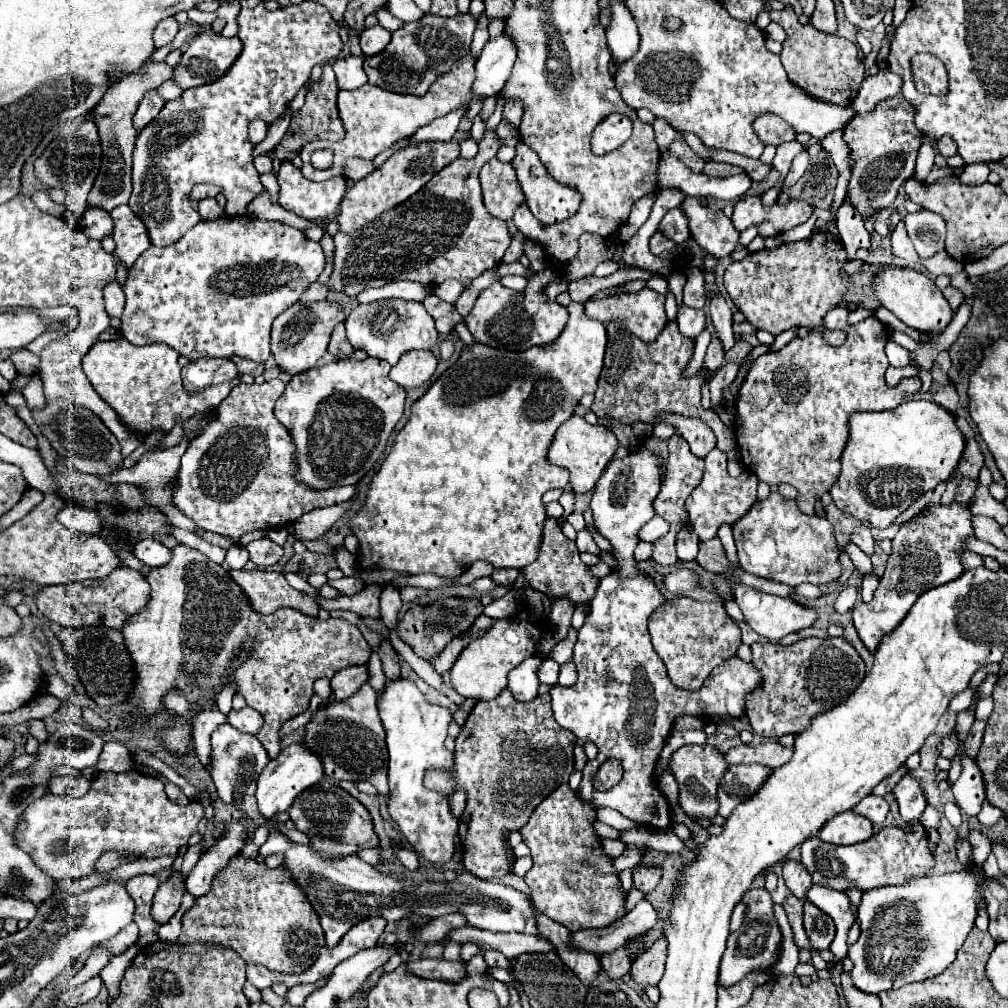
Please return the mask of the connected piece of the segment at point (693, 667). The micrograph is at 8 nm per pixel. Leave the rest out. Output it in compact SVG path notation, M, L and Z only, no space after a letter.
M679 595L671 597L669 603L663 603L663 607L651 615L651 641L667 667L671 683L675 683L675 687L693 689L701 687L703 679L707 679L717 665L737 653L737 647L741 645L741 631L727 615L723 603L695 601Z

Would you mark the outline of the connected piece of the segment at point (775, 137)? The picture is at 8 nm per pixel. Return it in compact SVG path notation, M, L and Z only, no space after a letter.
M770 113L758 117L753 124L753 129L765 145L776 148L782 143L795 140L797 136L792 128L776 129L774 123L770 123Z

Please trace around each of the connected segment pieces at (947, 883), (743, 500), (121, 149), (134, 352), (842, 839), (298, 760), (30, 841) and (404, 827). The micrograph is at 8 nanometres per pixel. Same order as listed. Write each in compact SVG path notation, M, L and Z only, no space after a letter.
M981 865L963 869L959 873L947 873L939 877L919 877L899 887L879 887L863 893L857 923L861 925L861 937L849 947L849 959L853 961L851 979L857 989L865 993L881 993L899 989L909 983L931 979L943 973L957 957L959 947L965 943L969 931L975 927L979 903L983 903L985 887L991 881Z
M719 449L711 451L711 455L707 455L707 461L705 461L703 481L701 481L699 487L693 489L693 493L689 495L689 499L685 503L687 513L689 513L689 525L695 529L697 537L701 541L713 539L715 533L717 533L717 527L721 523L733 523L743 513L747 513L749 507L757 499L757 483L759 481L755 479L755 475L751 475L751 471L747 471L747 469L739 475L739 479L733 479L727 473L727 457L725 457L725 453L719 451Z
M149 59L139 67L139 71L131 75L123 75L115 79L115 83L109 85L105 91L103 99L95 105L91 111L93 123L99 129L99 139L101 139L101 149L103 149L103 163L101 171L95 179L95 185L89 193L87 203L95 203L103 207L105 211L113 211L119 205L125 205L131 197L131 165L133 165L133 147L135 147L135 129L131 125L131 119L141 103L141 99L147 95L147 91L159 87L171 77L171 67L165 61L153 61Z
M127 339L97 341L83 357L83 371L95 391L107 401L119 417L135 431L149 433L155 427L171 431L177 421L189 419L193 413L205 413L215 409L231 391L229 383L206 387L195 395L187 395L181 383L181 367L175 351L165 343L151 343L137 347Z
M843 811L831 817L817 835L821 841L831 845L855 845L873 837L873 825L869 823L869 819L863 819L861 815Z
M303 741L299 743L293 743L289 747L285 747L277 759L271 759L267 763L267 767L261 771L259 779L257 779L257 805L259 805L259 811L265 815L265 817L271 817L279 811L287 811L293 803L293 799L307 787L319 783L321 779L325 777L325 769L323 769L323 761L321 757L311 749L307 747Z
M129 769L125 773L99 773L93 779L91 789L87 795L75 799L67 795L53 795L47 793L43 799L37 799L27 807L23 819L19 821L17 841L23 851L31 853L35 863L47 871L53 879L81 879L85 875L95 873L95 863L105 851L119 851L119 853L133 853L141 859L155 859L163 855L177 857L181 845L189 841L193 833L197 833L197 825L203 819L203 807L197 801L181 807L167 799L165 783L157 777L145 775L137 769Z
M399 679L387 681L383 695L379 697L379 715L387 731L389 749L389 797L387 809L397 823L399 833L413 849L423 855L431 865L445 865L453 857L459 819L451 813L449 795L433 793L423 785L425 771L431 767L451 771L453 755L445 749L443 741L449 723L455 721L455 713L447 707L429 703L413 681Z

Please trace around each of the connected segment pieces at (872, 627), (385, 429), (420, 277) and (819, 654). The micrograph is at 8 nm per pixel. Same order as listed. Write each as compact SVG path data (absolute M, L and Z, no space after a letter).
M931 505L925 513L907 521L893 539L893 553L889 555L885 575L875 591L871 603L861 603L853 607L853 623L869 653L875 653L883 637L891 635L895 627L905 619L907 611L919 599L921 593L937 585L949 583L963 573L959 563L959 553L963 549L963 539L973 535L971 511L953 505Z
M375 357L365 361L357 359L335 359L323 367L307 371L307 375L291 377L285 393L275 403L277 419L289 429L293 443L297 447L297 463L301 483L315 489L327 489L335 485L355 485L367 471L373 469L377 459L383 455L389 435L403 415L405 389L389 379L391 365Z
M485 131L479 153L473 159L455 159L411 199L383 213L377 221L353 233L337 233L335 269L327 285L313 283L303 293L303 303L327 299L329 285L347 295L357 295L367 287L379 287L387 281L409 279L427 289L435 289L445 279L457 279L469 287L487 269L501 263L511 235L505 221L495 219L483 207L479 169L495 157L499 141L493 131Z
M809 637L809 639L801 639L793 645L775 645L775 643L755 641L751 645L751 651L753 651L755 667L759 667L763 673L763 687L747 697L747 711L745 713L749 717L753 731L765 739L771 739L771 741L777 741L785 733L805 731L811 725L809 719L813 719L819 713L831 711L833 705L837 705L847 695L851 695L865 677L863 659L857 655L857 651L843 637L829 637L829 639Z

